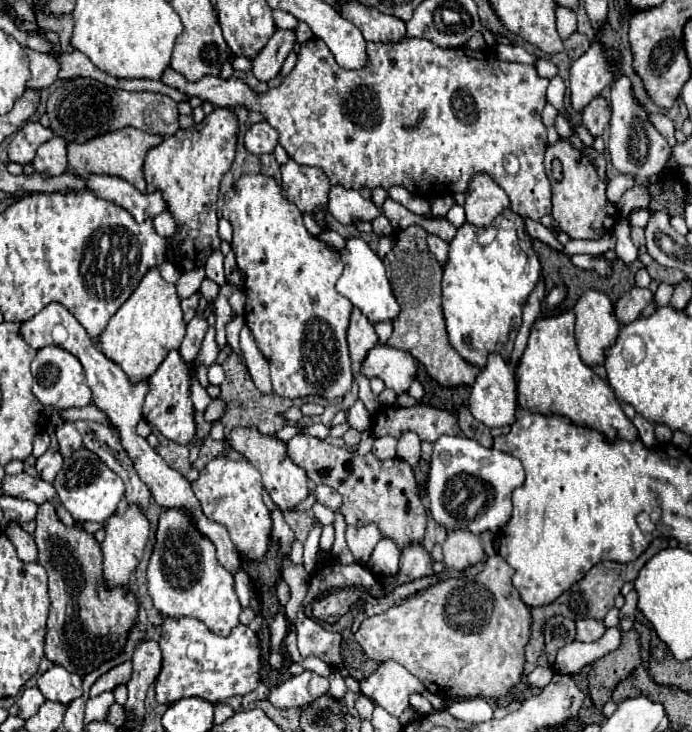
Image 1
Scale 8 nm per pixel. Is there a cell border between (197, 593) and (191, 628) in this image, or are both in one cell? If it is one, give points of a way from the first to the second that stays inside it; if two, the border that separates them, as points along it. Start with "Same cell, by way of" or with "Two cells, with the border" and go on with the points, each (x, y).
Two cells, with the border (163, 618), (195, 617), (198, 621), (202, 621), (210, 631), (224, 637), (227, 637), (232, 632), (232, 629), (239, 624)

